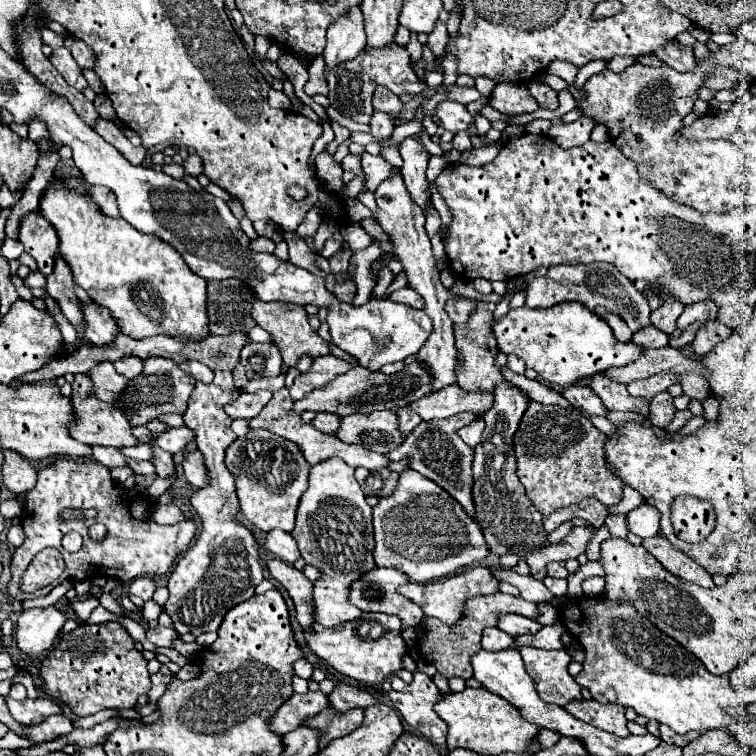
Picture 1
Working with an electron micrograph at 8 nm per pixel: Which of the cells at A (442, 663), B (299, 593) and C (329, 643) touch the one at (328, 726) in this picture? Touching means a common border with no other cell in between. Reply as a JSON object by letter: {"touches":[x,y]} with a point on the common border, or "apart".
{"A":"apart","B":"apart","C":"apart"}

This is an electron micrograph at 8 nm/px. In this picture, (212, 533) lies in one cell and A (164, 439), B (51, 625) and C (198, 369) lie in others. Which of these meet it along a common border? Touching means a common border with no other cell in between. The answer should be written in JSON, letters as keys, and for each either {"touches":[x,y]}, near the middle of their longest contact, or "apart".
{"A":{"touches":[191,429]},"B":"apart","C":{"touches":[205,382]}}

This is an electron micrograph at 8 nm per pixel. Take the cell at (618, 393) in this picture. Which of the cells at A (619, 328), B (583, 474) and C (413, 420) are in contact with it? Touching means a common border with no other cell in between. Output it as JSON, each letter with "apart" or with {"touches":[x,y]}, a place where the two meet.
{"A":"apart","B":"apart","C":"apart"}

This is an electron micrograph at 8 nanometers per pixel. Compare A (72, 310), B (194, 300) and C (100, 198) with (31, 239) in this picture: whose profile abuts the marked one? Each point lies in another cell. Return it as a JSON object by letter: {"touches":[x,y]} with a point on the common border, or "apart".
{"A":{"touches":[54,262]},"B":{"touches":[52,226]},"C":"apart"}

